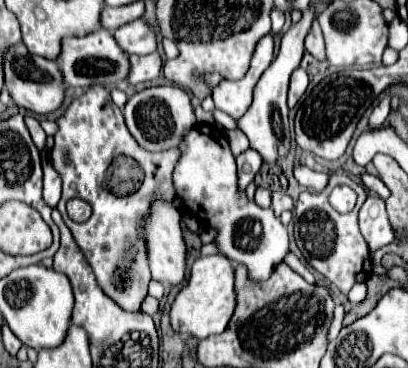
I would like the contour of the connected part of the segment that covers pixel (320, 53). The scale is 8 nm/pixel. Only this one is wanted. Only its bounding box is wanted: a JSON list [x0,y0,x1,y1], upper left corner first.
[305,18,325,60]

